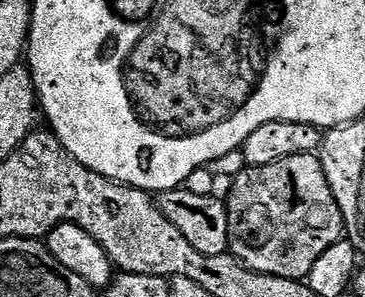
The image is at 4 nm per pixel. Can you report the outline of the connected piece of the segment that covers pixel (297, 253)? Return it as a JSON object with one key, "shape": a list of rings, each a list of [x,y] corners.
{"shape":[[[317,153],[288,156],[288,160],[276,160],[276,164],[251,166],[234,176],[229,185],[230,195],[224,198],[228,212],[229,253],[244,263],[248,270],[268,276],[306,280],[312,272],[312,264],[316,264],[332,244],[343,241],[340,204],[336,204],[336,196],[332,196],[328,176],[324,176],[322,160]]]}

